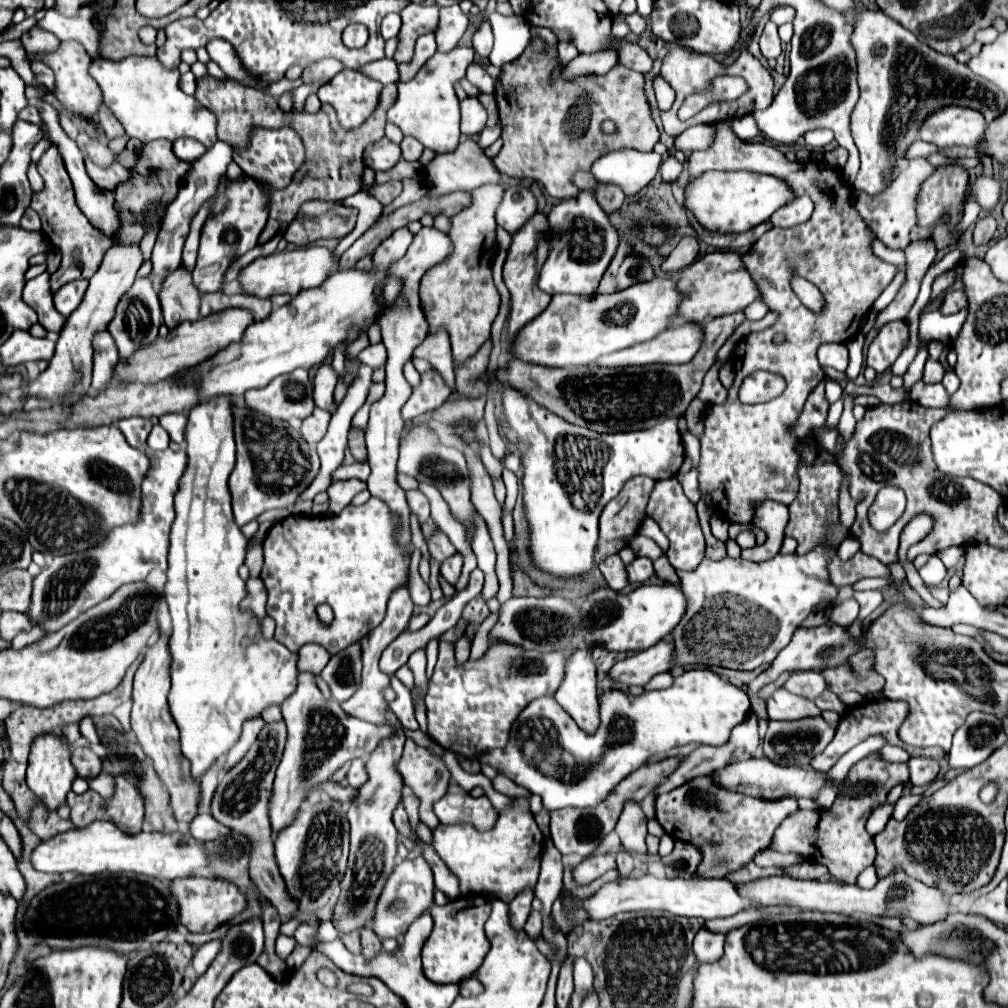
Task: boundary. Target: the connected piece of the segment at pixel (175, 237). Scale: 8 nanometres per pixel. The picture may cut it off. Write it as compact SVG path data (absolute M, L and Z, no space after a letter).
M217 140L217 144L211 150L207 150L201 158L197 158L191 164L191 168L189 168L191 172L187 172L185 180L181 180L179 194L167 206L167 212L163 216L163 222L161 222L161 232L159 232L157 244L153 248L151 262L153 262L153 278L155 280L159 280L159 282L165 280L165 276L181 264L181 250L183 250L183 242L185 242L187 232L189 232L189 222L191 222L193 214L201 208L201 204L215 194L217 184L219 184L219 176L227 170L227 164L231 162L231 152L233 152L233 148L229 144L225 144L223 140Z

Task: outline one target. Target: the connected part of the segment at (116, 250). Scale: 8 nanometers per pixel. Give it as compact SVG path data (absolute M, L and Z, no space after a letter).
M139 242L113 244L107 250L99 270L89 280L89 288L83 296L83 302L67 318L59 334L55 356L51 358L49 368L29 382L31 396L45 400L45 402L75 402L79 400L79 396L87 394L92 382L93 348L91 348L91 340L93 340L93 334L107 328L109 320L113 318L117 300L121 300L121 296L129 290L129 284L133 284L141 264L143 264L143 254L139 248Z

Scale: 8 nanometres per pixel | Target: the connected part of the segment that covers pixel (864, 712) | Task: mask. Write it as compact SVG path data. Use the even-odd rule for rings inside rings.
M865 700L863 704L859 704L859 706L851 706L851 708L847 708L847 712L841 716L841 722L839 722L839 726L837 726L837 732L835 732L835 736L833 736L833 740L829 742L829 746L819 754L819 756L815 756L813 760L811 760L811 768L815 768L815 770L819 770L819 772L827 772L845 752L849 752L853 746L857 746L857 744L861 744L865 738L869 738L869 736L873 736L873 734L881 734L881 736L885 736L885 742L887 744L893 744L893 746L906 747L907 751L911 756L925 756L925 758L935 758L935 760L941 760L943 756L945 756L945 752L943 752L943 748L939 747L926 747L926 748L916 748L916 747L908 747L901 740L899 740L899 736L897 736L897 728L901 726L901 720L905 720L905 712L907 712L907 708L905 708L905 704L901 704L899 700L885 700L885 702L875 702L875 700Z

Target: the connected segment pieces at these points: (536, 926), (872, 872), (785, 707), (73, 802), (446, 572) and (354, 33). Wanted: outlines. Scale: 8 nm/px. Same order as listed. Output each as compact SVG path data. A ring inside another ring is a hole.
M531 910L529 920L525 922L523 930L527 932L527 936L529 936L531 940L537 940L537 938L541 936L541 922L539 922L539 918L535 918L535 910Z
M874 865L867 867L857 878L857 885L863 889L870 889L878 881L876 868Z
M779 688L767 700L767 714L769 720L801 720L819 716L821 710L811 700Z
M117 776L117 790L109 800L103 800L95 790L87 790L85 794L69 792L67 802L71 806L71 820L77 828L89 826L95 820L109 820L129 834L141 832L143 800L125 776Z
M455 552L453 556L449 556L449 560L445 560L441 564L441 574L445 576L445 580L449 584L455 584L459 580L461 566L463 566L463 554L459 554L459 552Z
M349 24L343 30L343 44L347 48L363 48L367 44L367 38L369 38L369 32L363 24Z

